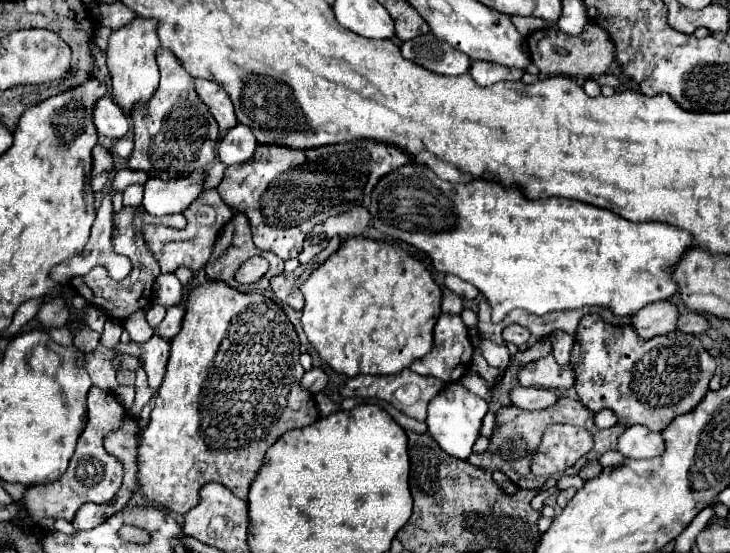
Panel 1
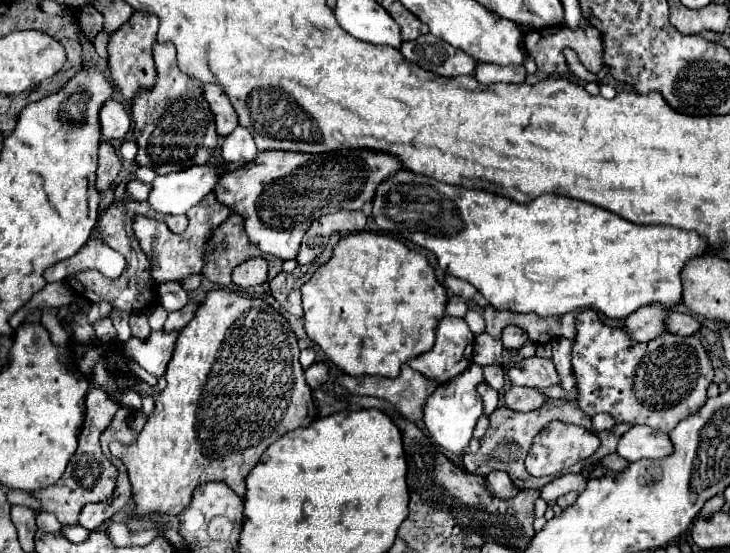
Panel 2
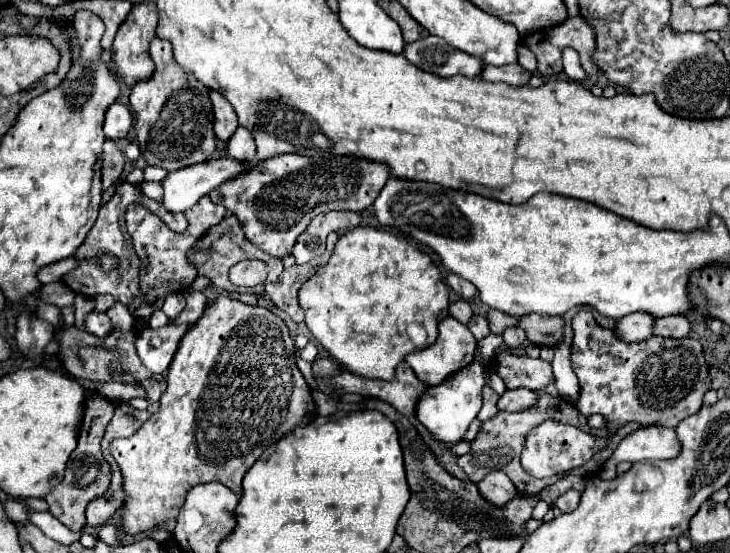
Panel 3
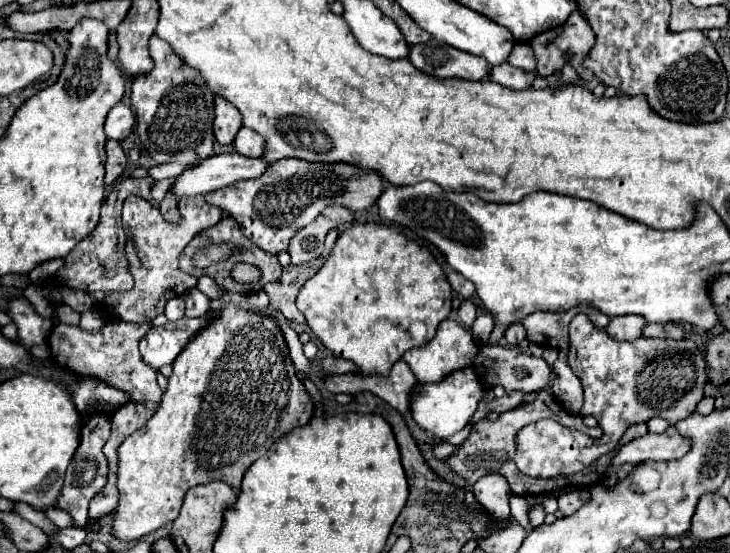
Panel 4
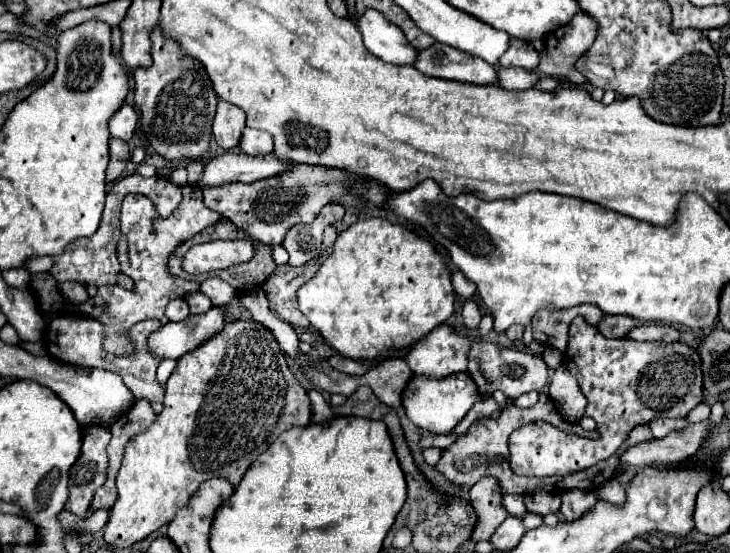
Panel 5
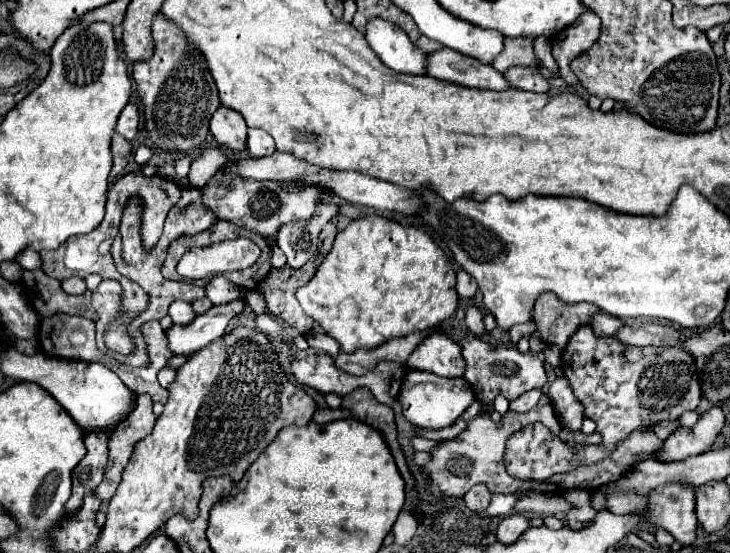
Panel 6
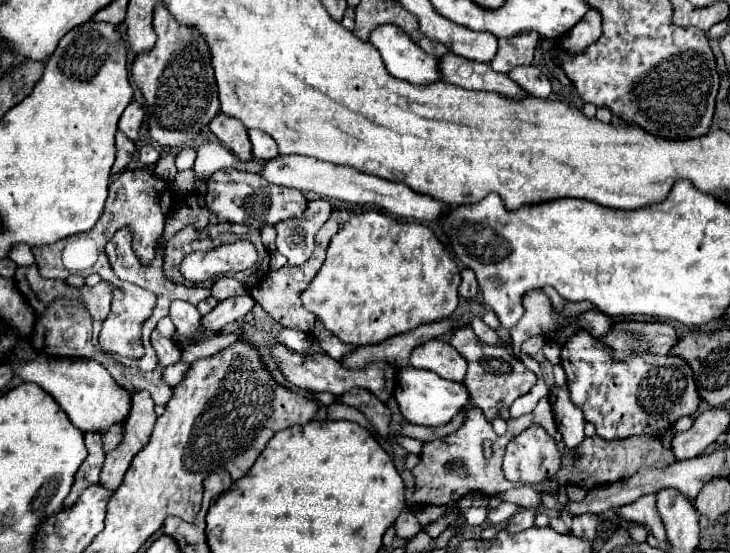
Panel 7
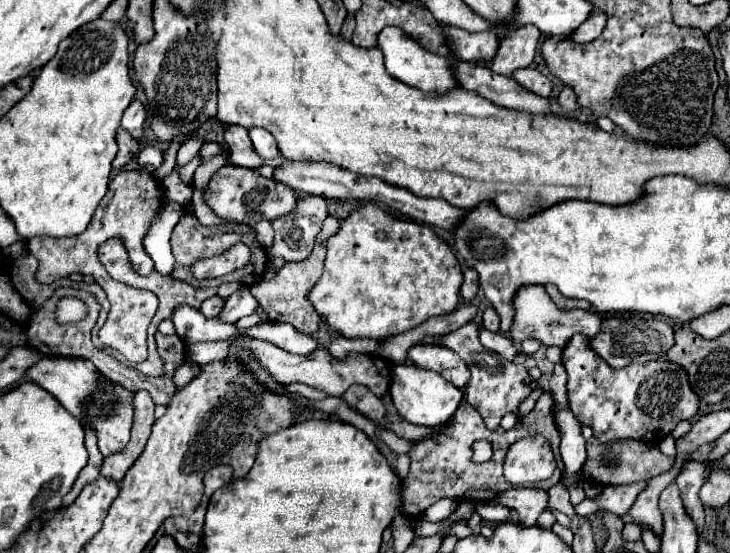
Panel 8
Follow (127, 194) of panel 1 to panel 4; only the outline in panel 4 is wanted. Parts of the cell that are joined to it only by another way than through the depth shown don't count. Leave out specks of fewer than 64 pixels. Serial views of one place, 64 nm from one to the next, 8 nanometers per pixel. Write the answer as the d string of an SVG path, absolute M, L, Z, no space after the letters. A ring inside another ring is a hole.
M160 180L160 182L154 182L152 188L150 188L152 198L158 200L158 202L162 202L164 196L166 196L166 192L168 192L168 184L172 184L172 180Z

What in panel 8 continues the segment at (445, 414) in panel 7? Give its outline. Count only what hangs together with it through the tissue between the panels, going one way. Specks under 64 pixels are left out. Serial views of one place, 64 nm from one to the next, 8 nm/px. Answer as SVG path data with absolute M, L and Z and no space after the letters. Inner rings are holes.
M414 364L394 366L390 396L394 400L394 406L396 406L398 414L406 422L418 424L418 426L430 426L430 428L446 424L454 416L454 412L458 410L458 406L462 402L462 390L460 388L446 382L440 374L422 370Z

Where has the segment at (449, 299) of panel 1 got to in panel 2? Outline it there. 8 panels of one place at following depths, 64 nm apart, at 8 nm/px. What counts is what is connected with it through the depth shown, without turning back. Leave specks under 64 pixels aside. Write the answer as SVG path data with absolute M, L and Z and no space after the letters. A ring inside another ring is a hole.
M452 296L448 300L448 304L446 304L446 314L458 316L458 318L462 318L466 314L466 310L468 310L468 304L462 298L458 298L458 296Z

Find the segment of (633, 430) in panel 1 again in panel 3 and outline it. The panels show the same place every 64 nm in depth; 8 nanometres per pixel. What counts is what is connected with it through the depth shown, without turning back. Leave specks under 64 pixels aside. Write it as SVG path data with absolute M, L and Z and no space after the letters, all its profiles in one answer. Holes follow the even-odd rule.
M644 426L628 434L618 448L614 450L612 458L606 462L604 472L606 478L616 476L616 464L626 462L640 462L640 460L666 460L674 458L680 452L680 442L676 440L674 430L670 428L656 428L656 426Z

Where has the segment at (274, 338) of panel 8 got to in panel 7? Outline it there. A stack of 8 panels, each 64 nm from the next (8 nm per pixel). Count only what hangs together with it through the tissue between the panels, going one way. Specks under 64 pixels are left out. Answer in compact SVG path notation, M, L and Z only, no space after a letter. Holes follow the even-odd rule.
M284 328L284 330L280 332L278 340L280 340L284 346L288 346L290 350L294 350L294 352L306 352L306 350L310 350L310 346L312 346L312 340L308 338L308 334L302 334L302 332L292 330L292 328Z

